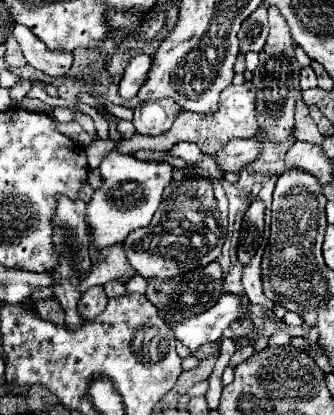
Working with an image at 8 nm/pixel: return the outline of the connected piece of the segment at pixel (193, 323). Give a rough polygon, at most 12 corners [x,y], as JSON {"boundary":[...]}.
{"boundary":[[224,294],[208,312],[174,324],[192,352],[216,342],[240,304]]}

